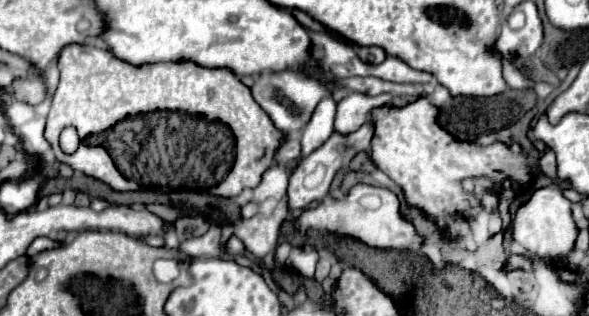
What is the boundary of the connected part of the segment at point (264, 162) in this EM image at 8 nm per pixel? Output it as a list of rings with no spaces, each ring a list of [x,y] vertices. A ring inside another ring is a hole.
[[[66,45],[58,57],[60,83],[52,97],[52,109],[46,123],[46,141],[52,145],[54,155],[60,163],[70,165],[74,171],[82,171],[94,179],[104,181],[114,191],[137,191],[140,186],[122,177],[114,161],[104,147],[80,145],[72,155],[64,155],[58,145],[58,135],[64,127],[74,125],[82,139],[92,133],[102,133],[128,115],[168,109],[168,111],[186,111],[190,115],[214,117],[228,125],[236,141],[236,165],[228,177],[212,189],[220,197],[236,197],[244,189],[252,189],[260,183],[262,173],[272,165],[274,151],[282,143],[282,133],[270,123],[270,117],[254,103],[250,89],[230,71],[230,69],[206,69],[190,61],[168,61],[152,65],[130,65],[116,59],[106,49],[96,49],[88,45]]]

